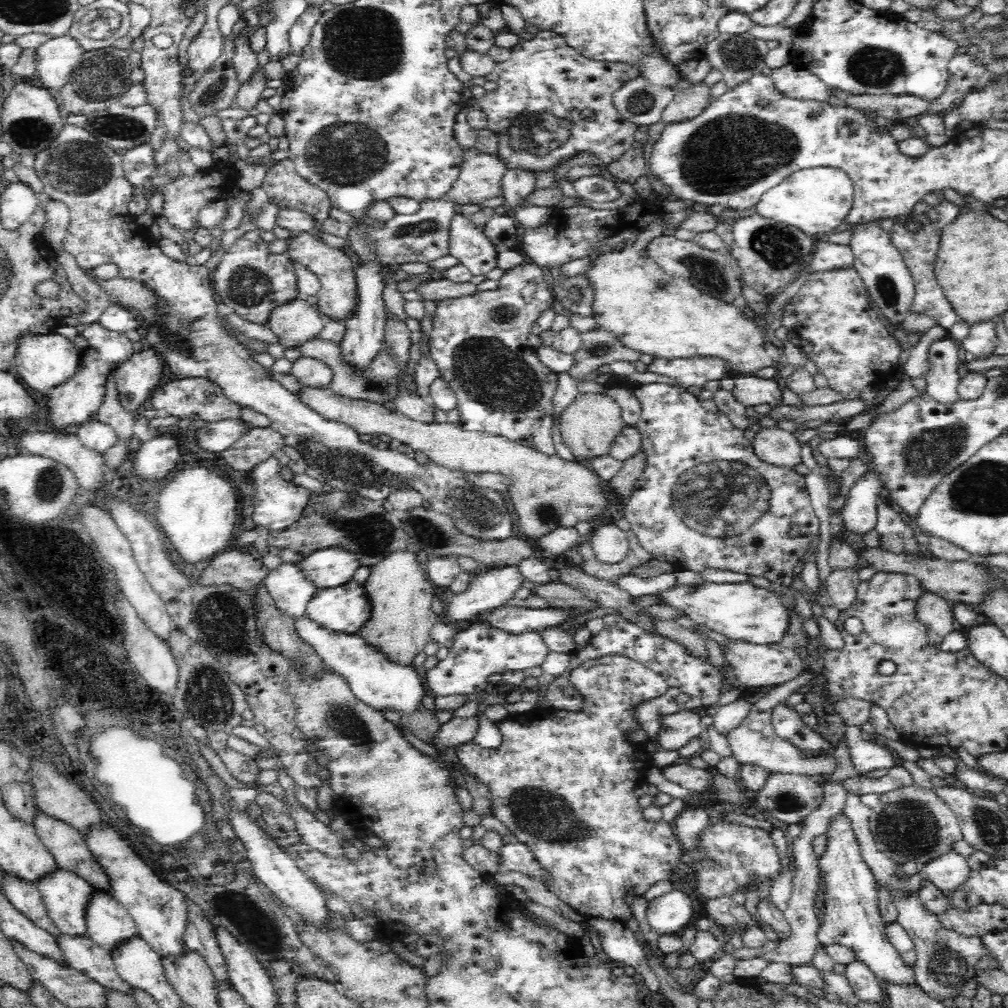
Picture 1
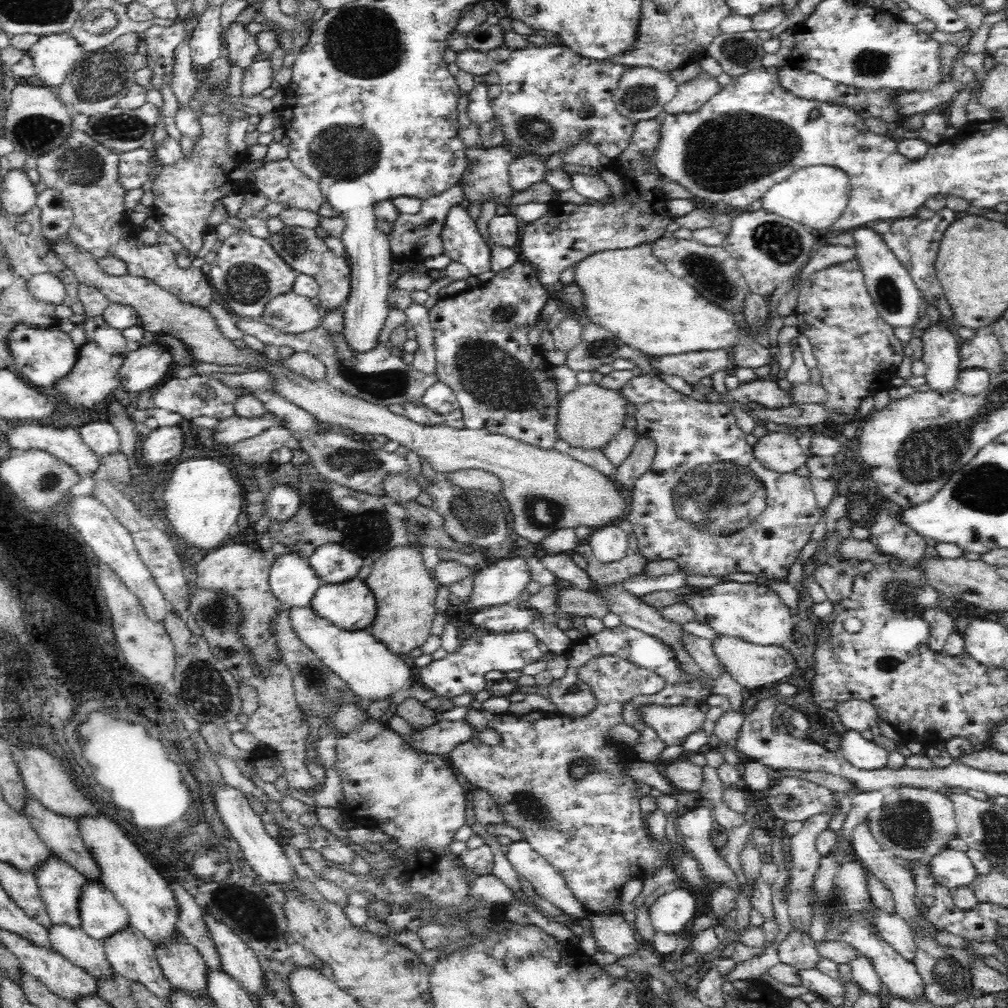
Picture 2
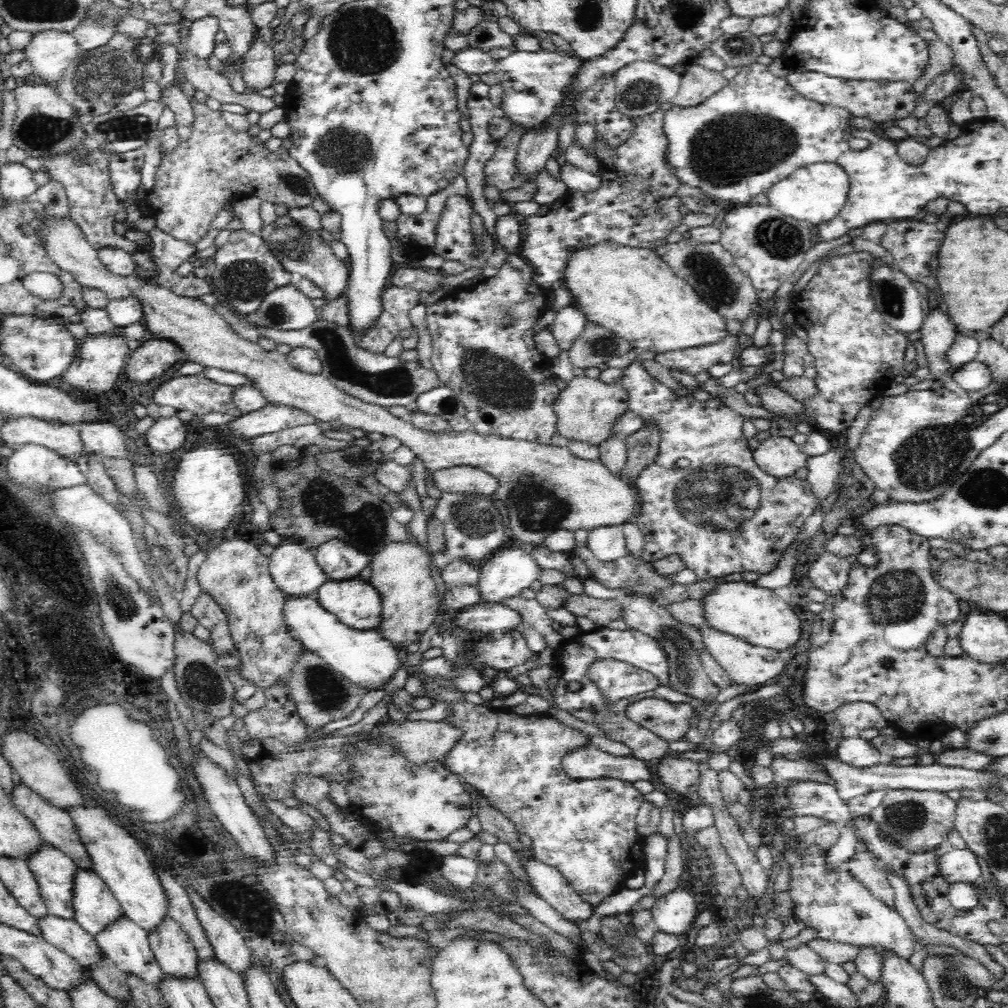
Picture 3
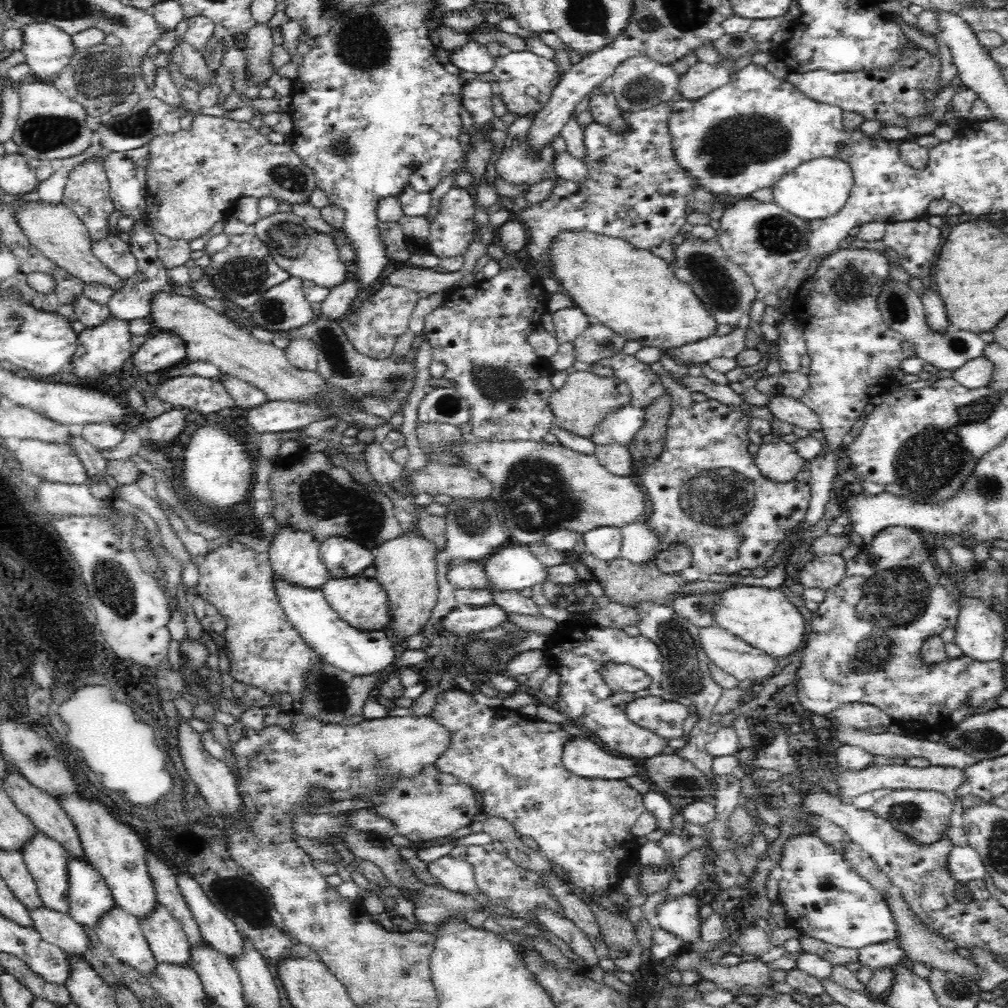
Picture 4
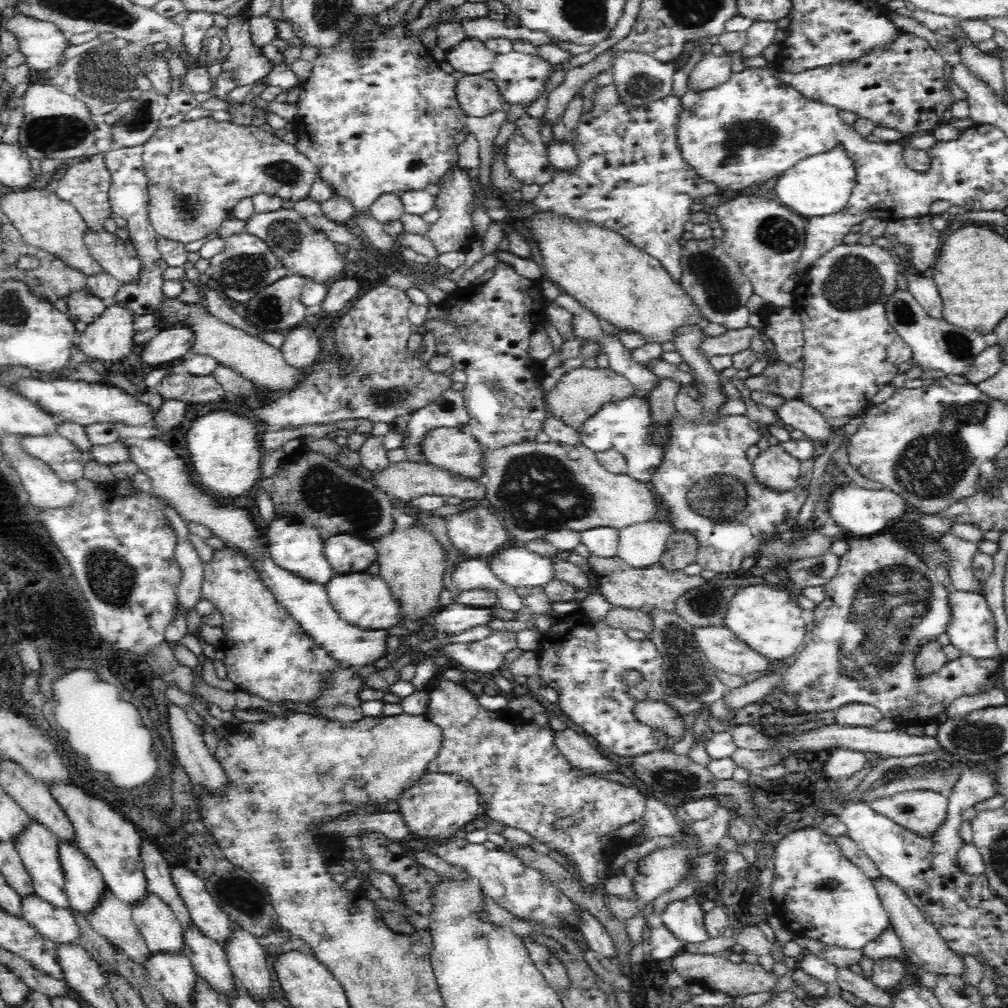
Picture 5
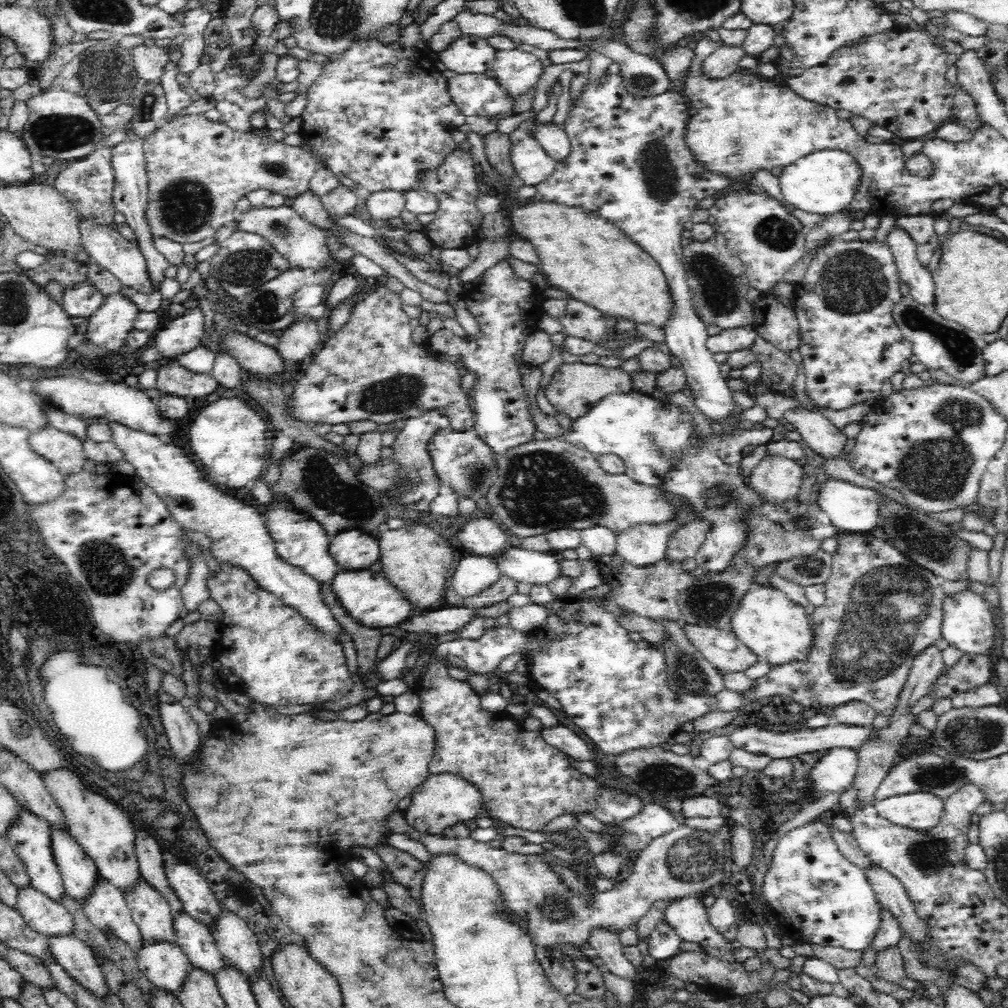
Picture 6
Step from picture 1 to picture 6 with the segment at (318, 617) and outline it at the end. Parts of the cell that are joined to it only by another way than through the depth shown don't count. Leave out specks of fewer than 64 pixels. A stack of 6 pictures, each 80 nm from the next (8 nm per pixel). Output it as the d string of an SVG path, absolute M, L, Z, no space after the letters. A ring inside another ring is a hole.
M370 569L342 571L331 580L331 587L346 614L368 627L381 629L384 626L397 626L413 613L410 602L403 598L403 594L383 576L382 572L371 572Z

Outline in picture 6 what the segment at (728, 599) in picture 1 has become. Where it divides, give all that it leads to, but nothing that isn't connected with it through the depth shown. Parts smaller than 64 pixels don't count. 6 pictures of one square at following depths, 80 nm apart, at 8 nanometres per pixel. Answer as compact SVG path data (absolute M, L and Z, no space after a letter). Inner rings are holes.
M752 584L742 596L738 608L732 611L731 630L742 644L745 644L758 659L770 666L788 664L802 660L814 644L814 631L804 606L788 599L782 590L769 584Z

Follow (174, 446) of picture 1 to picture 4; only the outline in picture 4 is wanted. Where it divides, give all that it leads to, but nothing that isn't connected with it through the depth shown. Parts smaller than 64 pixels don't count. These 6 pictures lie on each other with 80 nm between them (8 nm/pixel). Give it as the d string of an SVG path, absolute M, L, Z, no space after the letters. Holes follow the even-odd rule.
M173 407L149 421L150 440L157 447L170 446L186 426L186 416L182 409Z

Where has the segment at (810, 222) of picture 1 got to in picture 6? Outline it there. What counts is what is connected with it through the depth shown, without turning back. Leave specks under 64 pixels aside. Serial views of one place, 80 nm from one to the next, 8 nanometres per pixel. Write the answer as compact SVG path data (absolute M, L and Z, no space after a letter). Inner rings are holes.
M842 149L813 152L782 169L779 176L780 190L786 202L794 208L815 215L841 214L854 200L862 178L858 162Z

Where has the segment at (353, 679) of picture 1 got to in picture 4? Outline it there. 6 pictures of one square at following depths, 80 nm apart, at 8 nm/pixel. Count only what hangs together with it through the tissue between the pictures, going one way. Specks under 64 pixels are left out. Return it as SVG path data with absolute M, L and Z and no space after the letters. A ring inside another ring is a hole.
M274 575L274 590L288 621L298 631L298 634L314 651L322 655L323 660L335 666L340 671L346 671L354 676L372 676L375 672L392 669L394 662L394 640L390 639L385 629L378 631L363 631L351 627L339 617L339 614L326 602L321 588L290 586L279 576Z

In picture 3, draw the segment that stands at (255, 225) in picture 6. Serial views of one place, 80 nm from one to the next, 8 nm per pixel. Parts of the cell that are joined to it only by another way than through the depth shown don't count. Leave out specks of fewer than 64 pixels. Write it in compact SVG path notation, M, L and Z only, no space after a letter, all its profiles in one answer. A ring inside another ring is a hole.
M287 214L279 216L272 224L264 225L259 235L269 244L274 256L281 261L288 272L309 278L316 286L322 288L328 303L346 295L349 284L349 265L347 261L342 261L334 255L330 243L320 237L319 231L302 226Z

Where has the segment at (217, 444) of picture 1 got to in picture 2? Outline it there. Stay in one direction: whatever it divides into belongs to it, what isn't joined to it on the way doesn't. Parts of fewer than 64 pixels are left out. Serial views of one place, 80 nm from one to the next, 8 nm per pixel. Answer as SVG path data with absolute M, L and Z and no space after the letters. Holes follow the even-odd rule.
M265 411L261 417L254 418L236 415L219 420L218 424L212 428L214 431L213 439L218 444L226 444L226 446L231 447L234 443L258 436L260 432L265 432L267 429L282 426L283 424L280 424L280 421L268 411Z

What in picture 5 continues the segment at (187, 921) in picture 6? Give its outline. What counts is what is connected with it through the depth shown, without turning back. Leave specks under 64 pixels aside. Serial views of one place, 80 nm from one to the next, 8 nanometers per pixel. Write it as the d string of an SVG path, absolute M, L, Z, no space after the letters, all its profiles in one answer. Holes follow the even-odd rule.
M193 923L188 930L183 930L184 954L191 960L197 976L202 977L203 982L218 994L222 1002L232 1004L232 1000L236 1000L238 981L233 975L223 947L206 938Z

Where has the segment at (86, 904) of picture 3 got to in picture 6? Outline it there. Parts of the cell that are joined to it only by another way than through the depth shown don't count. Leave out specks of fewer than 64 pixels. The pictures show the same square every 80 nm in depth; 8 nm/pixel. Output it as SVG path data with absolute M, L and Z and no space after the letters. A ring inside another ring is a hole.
M51 827L54 861L59 868L65 892L83 904L96 882L99 870L68 830Z

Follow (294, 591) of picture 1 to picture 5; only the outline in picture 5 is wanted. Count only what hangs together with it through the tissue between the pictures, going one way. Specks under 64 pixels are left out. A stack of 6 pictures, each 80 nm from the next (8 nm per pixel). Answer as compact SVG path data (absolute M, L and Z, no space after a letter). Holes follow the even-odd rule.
M278 515L269 523L266 533L266 544L270 551L271 562L274 562L276 567L290 572L298 579L306 579L310 583L323 585L335 576L330 563L323 558L324 542L318 529L292 521L290 518L278 518Z

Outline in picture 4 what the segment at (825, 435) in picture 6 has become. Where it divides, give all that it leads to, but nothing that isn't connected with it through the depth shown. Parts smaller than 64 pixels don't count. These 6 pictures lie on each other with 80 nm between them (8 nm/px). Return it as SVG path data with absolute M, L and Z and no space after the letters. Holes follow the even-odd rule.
M781 393L770 394L770 402L766 407L778 420L808 430L810 435L821 435L823 431L818 414L800 399L782 396Z

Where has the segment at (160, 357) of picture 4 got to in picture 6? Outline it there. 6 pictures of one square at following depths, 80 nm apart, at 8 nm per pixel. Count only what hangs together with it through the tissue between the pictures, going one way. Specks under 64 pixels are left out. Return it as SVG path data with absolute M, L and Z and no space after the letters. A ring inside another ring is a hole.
M198 307L194 308L194 310L184 311L184 314L176 318L176 320L166 318L163 324L164 330L159 329L155 332L156 340L151 338L149 345L156 346L164 358L172 358L172 356L176 358L176 356L186 354L194 350L202 342L204 322L206 322L204 314L202 314L202 310Z

